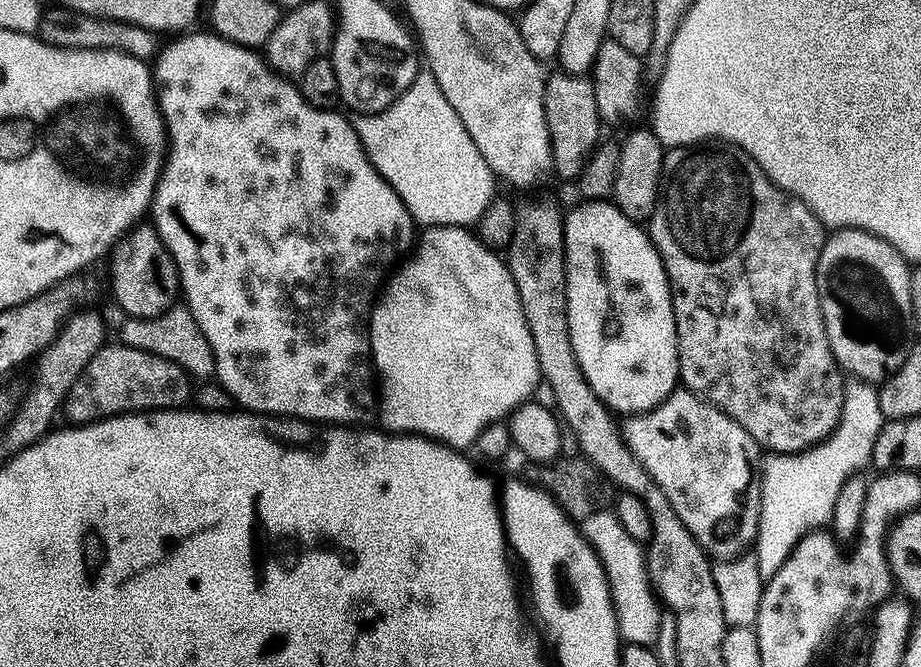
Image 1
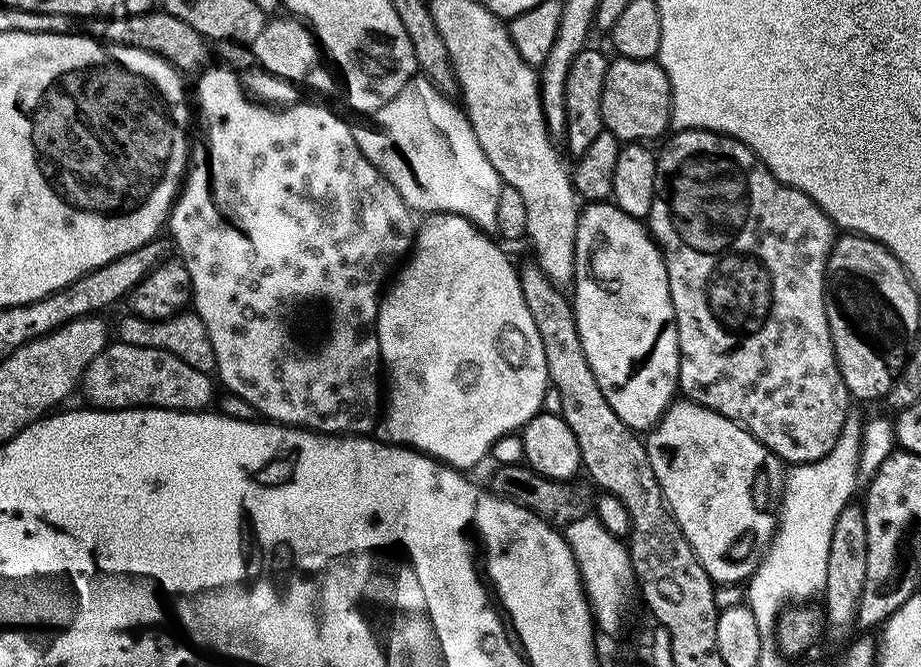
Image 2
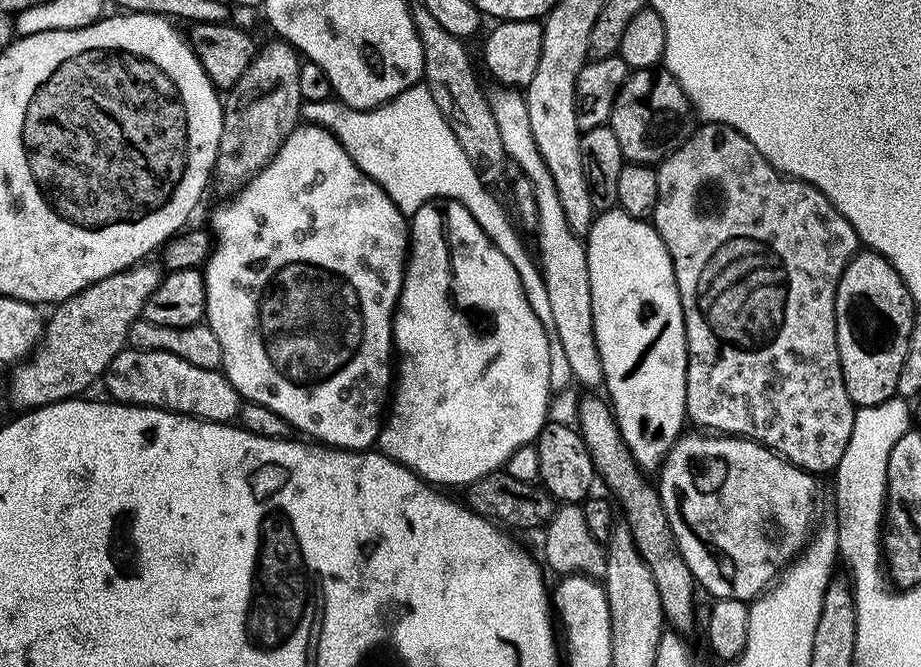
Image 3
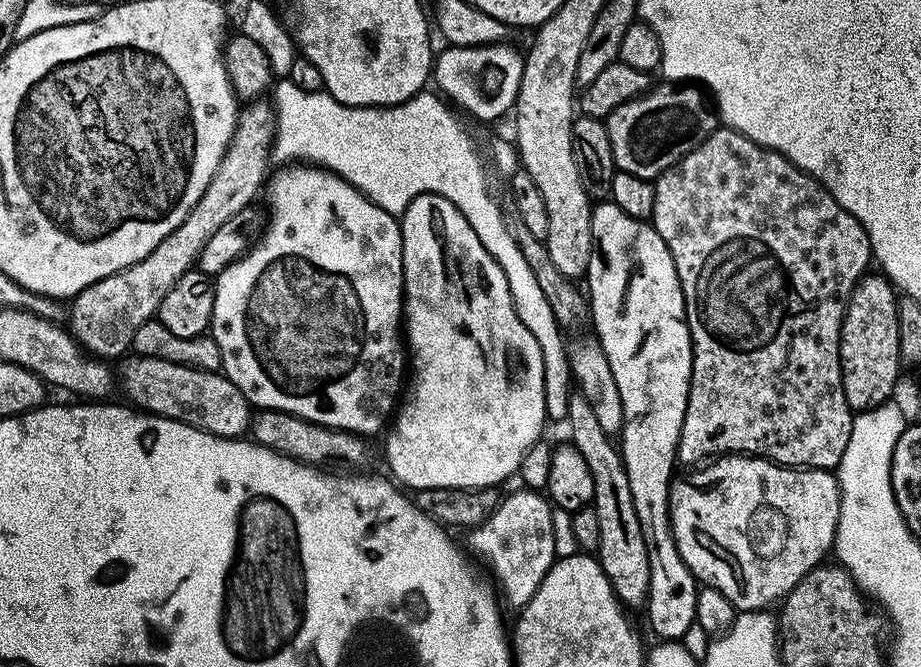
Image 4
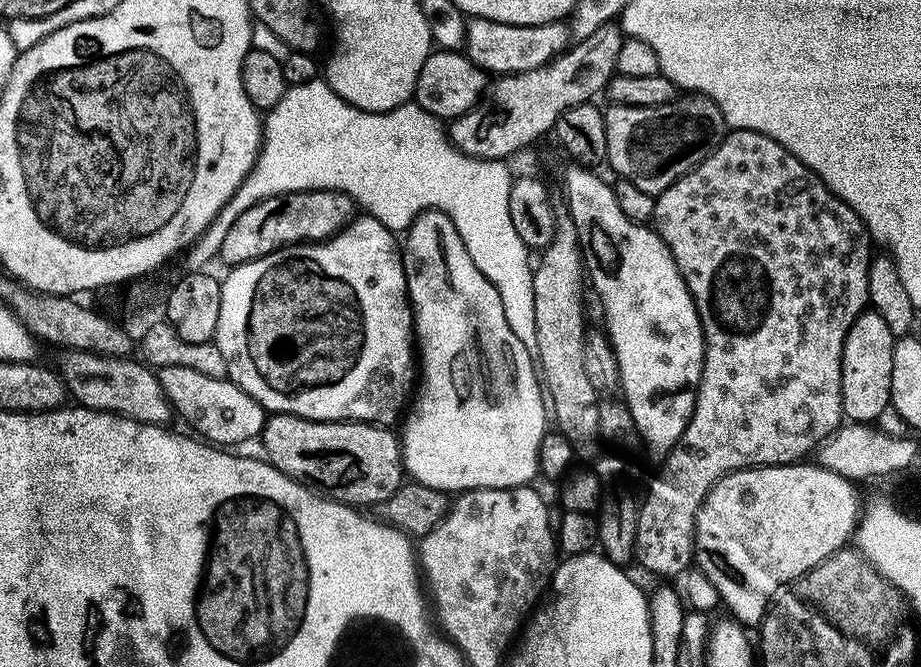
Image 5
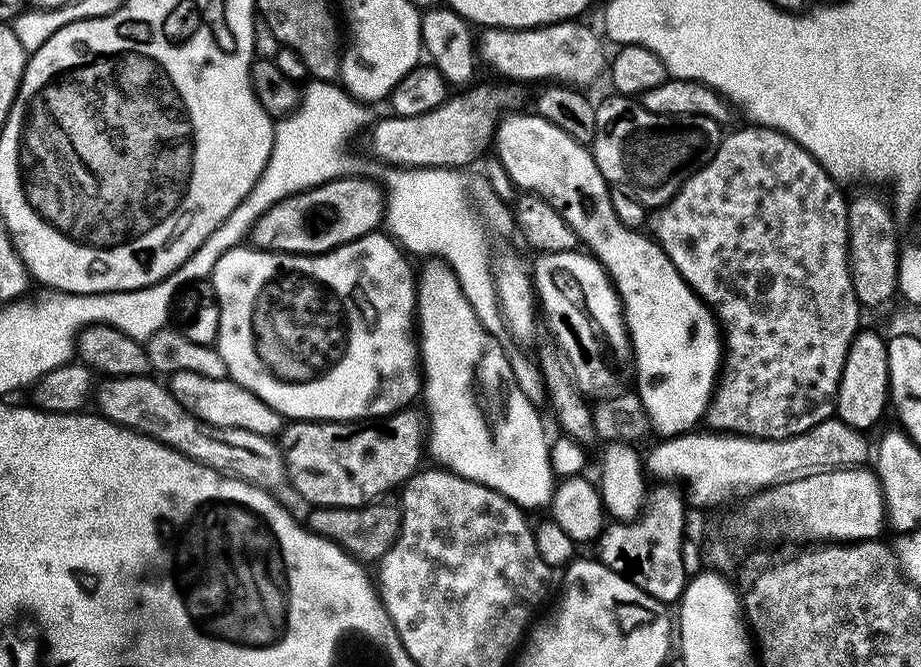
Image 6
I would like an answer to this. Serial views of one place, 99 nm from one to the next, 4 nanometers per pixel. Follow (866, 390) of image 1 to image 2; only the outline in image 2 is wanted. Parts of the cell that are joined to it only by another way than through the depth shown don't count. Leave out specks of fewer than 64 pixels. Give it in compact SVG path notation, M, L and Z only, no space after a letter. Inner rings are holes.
M849 414L844 423L844 429L842 434L838 438L838 442L834 446L834 450L830 450L830 454L826 454L826 458L822 458L818 462L810 462L809 464L798 464L789 467L786 472L786 479L782 485L782 509L784 508L784 513L781 511L778 516L778 523L776 526L776 535L772 538L772 545L769 546L767 552L764 553L762 562L756 567L756 573L753 574L749 580L746 581L746 605L749 610L754 614L754 619L758 624L758 634L764 642L771 641L776 634L776 625L782 615L782 613L795 600L808 600L811 596L819 597L824 591L826 586L826 558L830 554L830 534L834 534L834 522L838 522L838 514L842 514L842 510L846 505L853 503L854 497L852 496L856 492L856 479L862 476L860 471L860 434L862 431L862 420L856 417L856 414Z

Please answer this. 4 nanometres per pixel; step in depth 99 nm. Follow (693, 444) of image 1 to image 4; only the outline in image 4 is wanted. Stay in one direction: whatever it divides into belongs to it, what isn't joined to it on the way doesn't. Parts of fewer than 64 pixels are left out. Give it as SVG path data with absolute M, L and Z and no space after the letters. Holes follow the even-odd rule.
M721 456L689 471L685 480L673 479L668 493L668 509L672 511L672 533L676 539L676 549L686 562L693 576L701 585L720 591L736 610L754 612L767 609L768 604L783 601L784 597L795 588L798 581L821 563L824 555L833 551L836 542L836 527L840 513L840 481L831 471L823 468L786 468L783 464L773 464L771 460L764 460L760 456Z

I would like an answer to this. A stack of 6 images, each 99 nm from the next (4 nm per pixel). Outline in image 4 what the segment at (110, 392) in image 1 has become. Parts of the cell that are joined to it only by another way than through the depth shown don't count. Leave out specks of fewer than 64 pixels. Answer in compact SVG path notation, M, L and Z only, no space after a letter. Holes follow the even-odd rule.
M129 355L118 368L118 388L129 396L137 409L154 416L182 420L203 432L215 436L240 438L250 428L250 405L242 390L220 372L203 372L178 362L166 362L162 358L146 358Z

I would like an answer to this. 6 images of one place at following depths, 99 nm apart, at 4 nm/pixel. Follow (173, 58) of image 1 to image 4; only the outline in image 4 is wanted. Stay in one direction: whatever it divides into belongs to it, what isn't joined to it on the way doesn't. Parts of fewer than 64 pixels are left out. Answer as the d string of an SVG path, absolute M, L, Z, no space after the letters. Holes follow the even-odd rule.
M304 162L281 168L284 169L273 180L271 177L266 184L269 208L266 208L266 227L262 235L239 260L222 270L214 280L216 297L210 334L218 342L218 350L222 350L222 372L234 382L234 386L238 386L238 390L242 390L249 405L257 409L273 408L293 412L303 420L327 428L339 428L342 432L355 432L361 438L369 438L368 436L374 435L380 427L383 429L389 423L406 380L406 344L402 339L404 263L400 220L382 210L382 206L375 204L369 196L362 195L355 186L343 180L336 172L319 166L309 166Z

